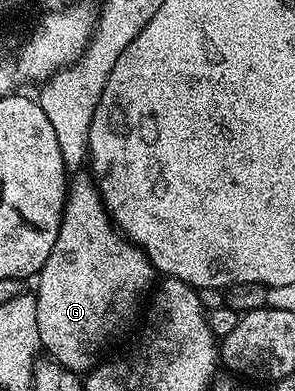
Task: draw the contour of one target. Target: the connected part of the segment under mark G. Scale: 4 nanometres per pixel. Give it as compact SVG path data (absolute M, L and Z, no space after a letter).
M87 173L78 175L73 182L71 179L66 186L64 215L58 228L58 240L54 240L54 248L50 256L46 256L46 264L35 279L38 336L43 353L59 366L65 366L67 370L73 372L91 370L98 362L96 349L106 345L108 337L115 330L122 329L135 316L140 301L142 306L146 295L153 289L152 277L154 271L151 260L145 256L140 247L128 241L112 221L104 201L100 199L96 183Z

